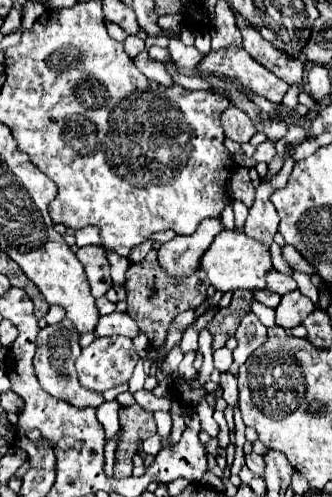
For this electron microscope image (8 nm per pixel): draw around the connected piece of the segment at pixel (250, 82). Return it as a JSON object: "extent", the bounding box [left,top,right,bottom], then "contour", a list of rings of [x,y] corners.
{"extent":[200,46,290,104],"contour":[[[236,46],[206,54],[200,62],[200,70],[220,72],[224,76],[236,78],[244,86],[252,88],[258,96],[264,96],[274,104],[280,104],[286,90],[290,88],[290,84],[274,76],[268,68],[264,68],[252,56],[248,56],[248,52]]]}

